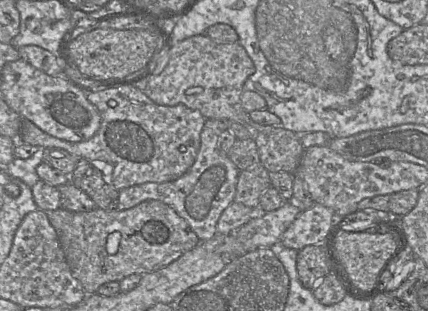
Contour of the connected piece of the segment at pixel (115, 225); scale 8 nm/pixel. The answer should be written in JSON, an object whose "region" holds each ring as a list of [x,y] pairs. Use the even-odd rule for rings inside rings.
{"region":[[[146,200],[127,210],[103,210],[98,207],[87,212],[73,212],[62,207],[45,211],[55,229],[65,260],[74,278],[82,285],[87,295],[96,293],[107,282],[120,282],[131,274],[146,274],[159,270],[178,259],[201,241],[188,223],[174,209],[158,200]],[[111,233],[120,235],[117,251],[107,254],[106,242]]]}

